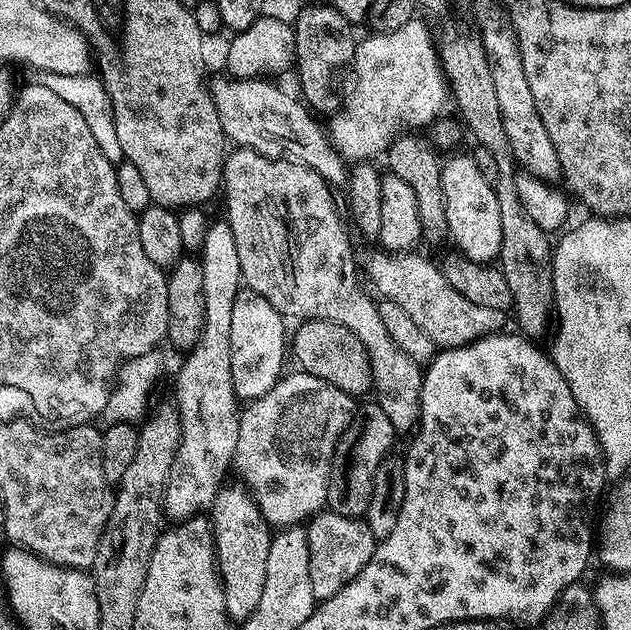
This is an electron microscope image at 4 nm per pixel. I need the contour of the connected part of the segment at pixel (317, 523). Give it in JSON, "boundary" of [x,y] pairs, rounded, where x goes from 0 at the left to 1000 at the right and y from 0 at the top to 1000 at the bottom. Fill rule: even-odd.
{"boundary":[[[512,810],[490,827],[488,848],[488,905],[494,911],[494,943],[499,954],[509,956],[526,949],[532,937],[552,930],[593,878],[594,856],[578,824],[532,816]],[[493,830],[493,832],[491,832]]]}

